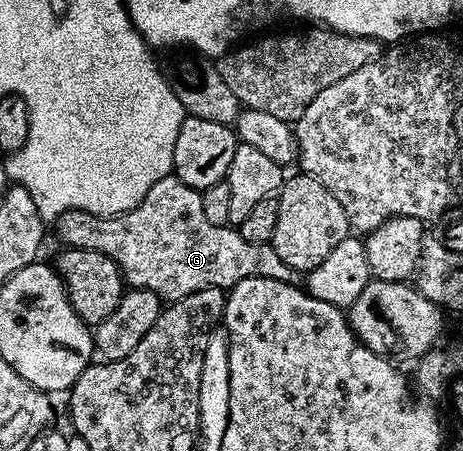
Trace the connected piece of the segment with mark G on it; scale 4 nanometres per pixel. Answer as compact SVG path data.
M174 176L157 180L157 184L149 188L145 200L141 200L139 206L134 206L125 214L98 218L97 215L84 210L70 210L59 217L53 229L59 233L64 247L96 250L109 256L118 264L124 283L128 287L148 290L168 303L181 300L206 286L230 288L237 285L243 278L272 278L292 284L298 283L301 278L300 271L291 270L289 264L285 264L285 260L277 256L277 252L270 244L252 249L250 245L240 244L241 239L238 233L230 225L209 224L209 220L205 220L205 212L201 212L200 191L194 190L189 184L185 184L180 178Z

